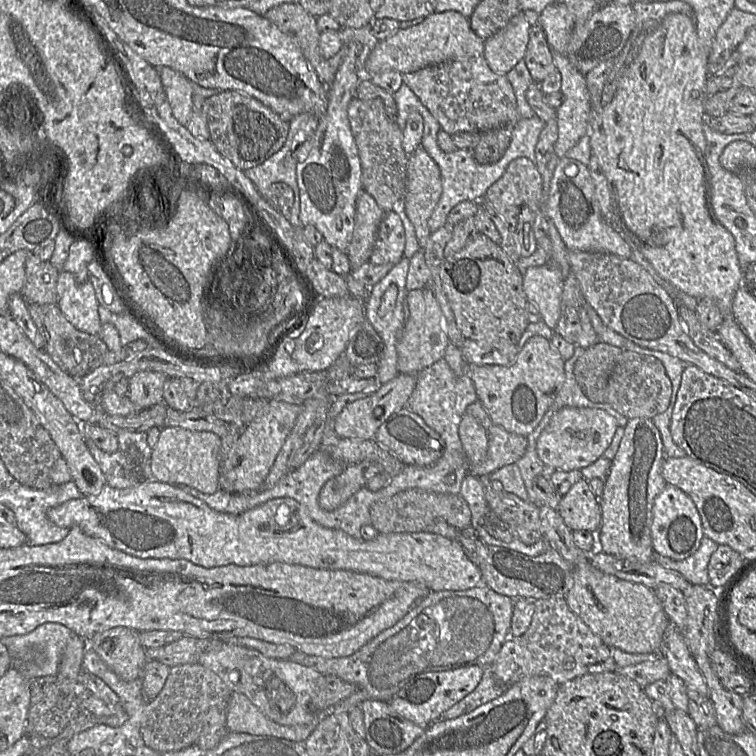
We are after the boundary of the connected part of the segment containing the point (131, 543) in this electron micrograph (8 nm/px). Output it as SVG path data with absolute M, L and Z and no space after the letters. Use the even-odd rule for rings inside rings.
M143 480L137 486L125 489L116 489L106 484L98 494L83 495L79 498L66 501L58 506L50 508L47 511L47 517L53 524L60 528L69 529L71 527L77 526L86 535L98 538L112 548L121 550L127 554L134 555L140 558L186 559L203 567L216 567L228 564L235 564L238 566L253 566L259 564L269 564L273 562L284 562L287 564L300 565L316 569L348 570L360 573L367 573L373 576L381 577L386 580L416 582L423 584L430 591L461 591L482 584L482 573L480 569L467 557L467 555L464 553L462 548L456 543L455 540L449 539L436 533L429 532L387 534L379 533L376 538L370 541L366 541L361 538L354 538L342 530L330 529L321 526L310 517L305 506L298 503L292 498L271 499L250 510L234 515L213 510L206 503L183 491L178 486L173 486L171 484L163 483L157 480Z

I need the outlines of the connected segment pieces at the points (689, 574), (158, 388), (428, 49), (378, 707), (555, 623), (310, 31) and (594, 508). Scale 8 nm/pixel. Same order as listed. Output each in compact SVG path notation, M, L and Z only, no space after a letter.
M704 535L698 550L686 559L674 560L653 553L653 560L666 568L678 571L693 585L709 586L708 563L717 547L715 541Z
M138 372L128 380L127 397L139 411L160 404L163 401L163 390L167 380L168 377L159 372Z
M454 10L434 12L418 25L398 29L387 39L378 41L363 66L362 74L371 77L389 70L407 74L449 60L481 56L484 46L485 41L471 29L469 18Z
M367 699L359 706L364 717L364 738L373 754L401 753L428 727L405 719L386 701Z
M565 598L537 599L531 623L524 634L508 637L491 664L497 682L508 687L531 676L547 676L562 684L578 676L616 670L607 646L568 607Z
M297 2L275 6L269 9L263 17L297 41L303 55L312 65L320 80L325 86L329 85L330 89L336 74L332 71L328 59L320 53L317 17L310 15Z
M586 479L576 482L562 496L558 512L572 531L597 532L602 522L599 499L592 492Z

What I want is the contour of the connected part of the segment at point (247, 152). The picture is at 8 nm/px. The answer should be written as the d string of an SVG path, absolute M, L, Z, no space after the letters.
M220 91L203 101L201 111L207 120L209 140L242 171L262 164L278 152L288 136L290 121L244 92Z

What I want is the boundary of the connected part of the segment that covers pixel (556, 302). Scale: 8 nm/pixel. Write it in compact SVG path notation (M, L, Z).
M556 263L532 266L523 273L523 290L528 302L534 303L541 320L554 329L560 315L564 276Z

